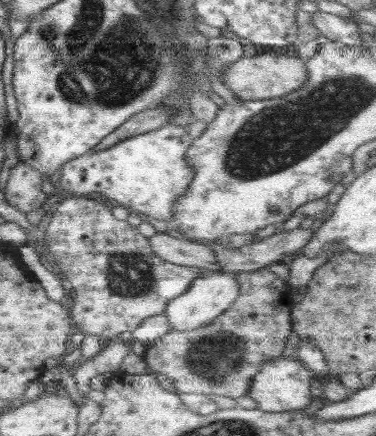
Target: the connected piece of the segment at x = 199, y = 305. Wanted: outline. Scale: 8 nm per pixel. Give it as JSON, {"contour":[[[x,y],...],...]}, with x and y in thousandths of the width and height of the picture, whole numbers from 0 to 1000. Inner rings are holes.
{"contour":[[[598,622],[577,626],[553,626],[529,640],[516,640],[503,663],[455,688],[434,711],[434,722],[444,727],[444,741],[465,759],[513,759],[529,750],[556,745],[572,727],[588,722],[625,686],[636,681],[636,649],[625,644],[620,628],[604,628]]]}

